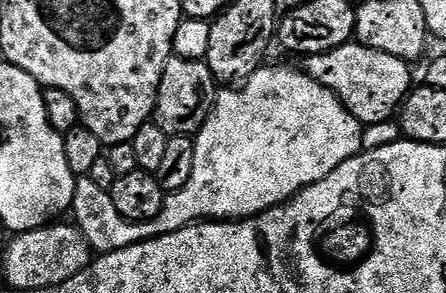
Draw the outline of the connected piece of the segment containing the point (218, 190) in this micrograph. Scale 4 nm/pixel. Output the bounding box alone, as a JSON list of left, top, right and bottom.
[71,66,399,255]

